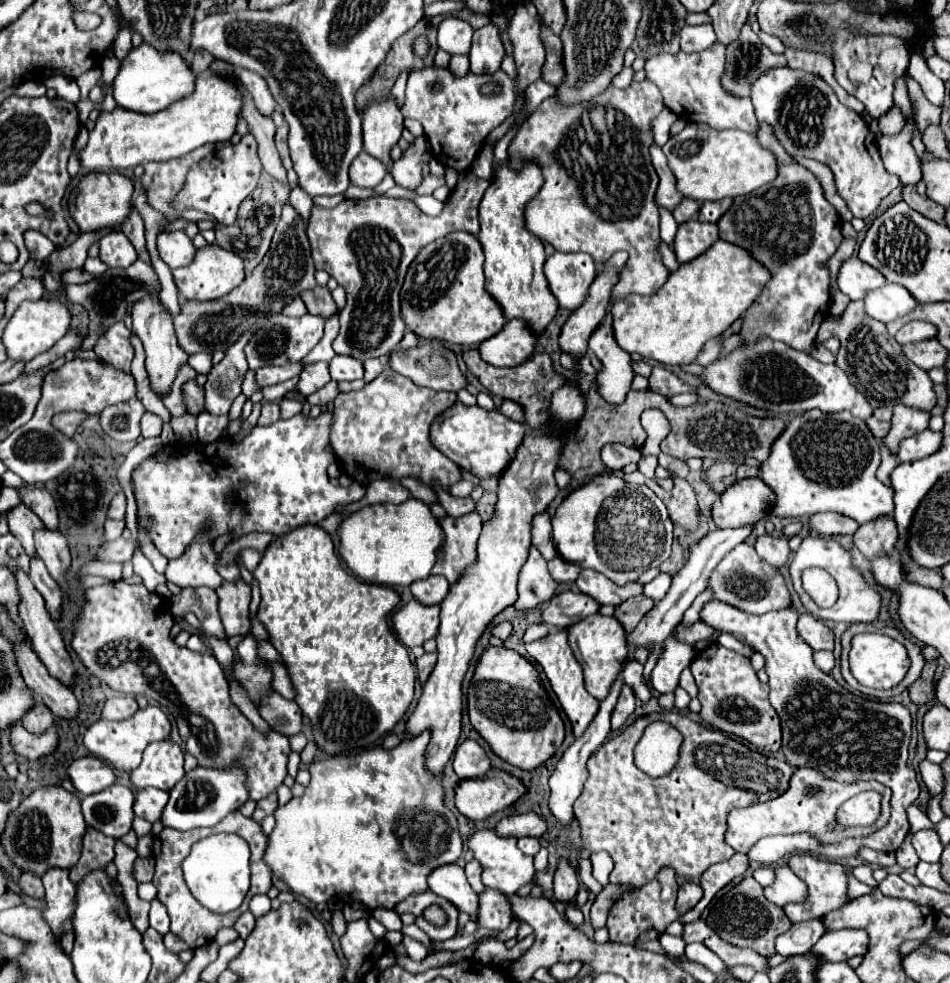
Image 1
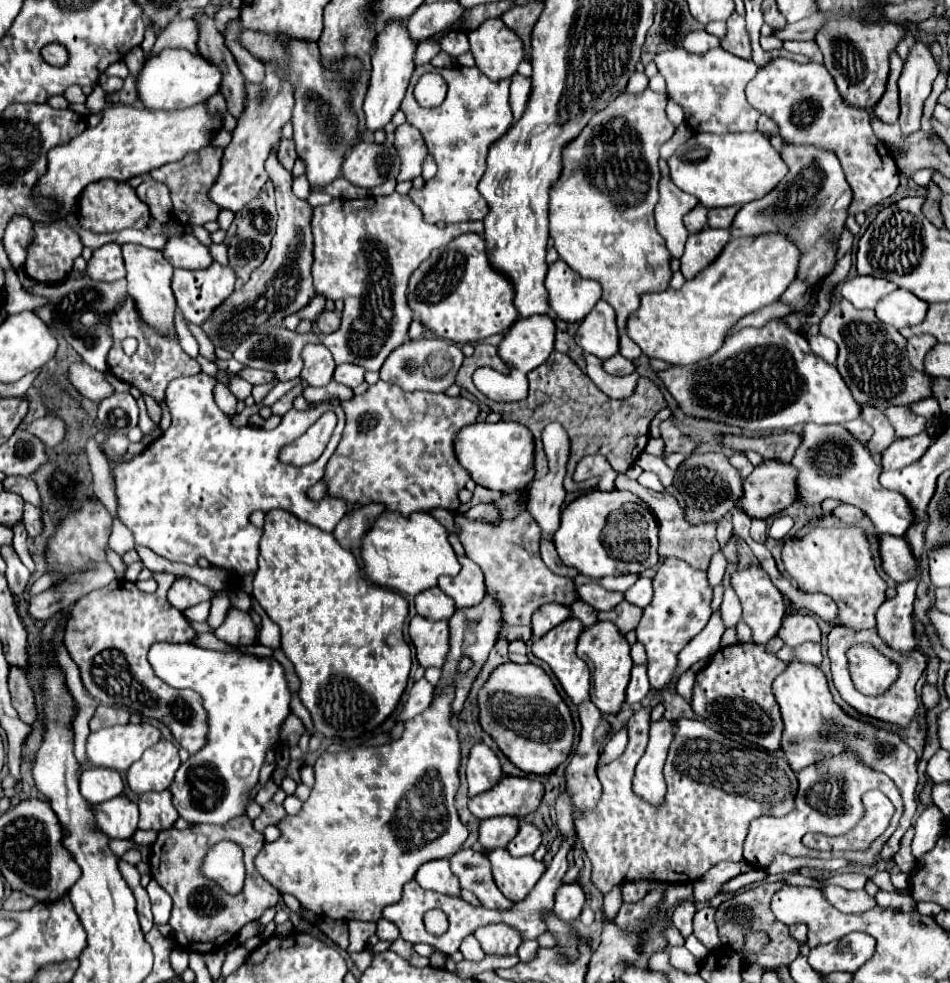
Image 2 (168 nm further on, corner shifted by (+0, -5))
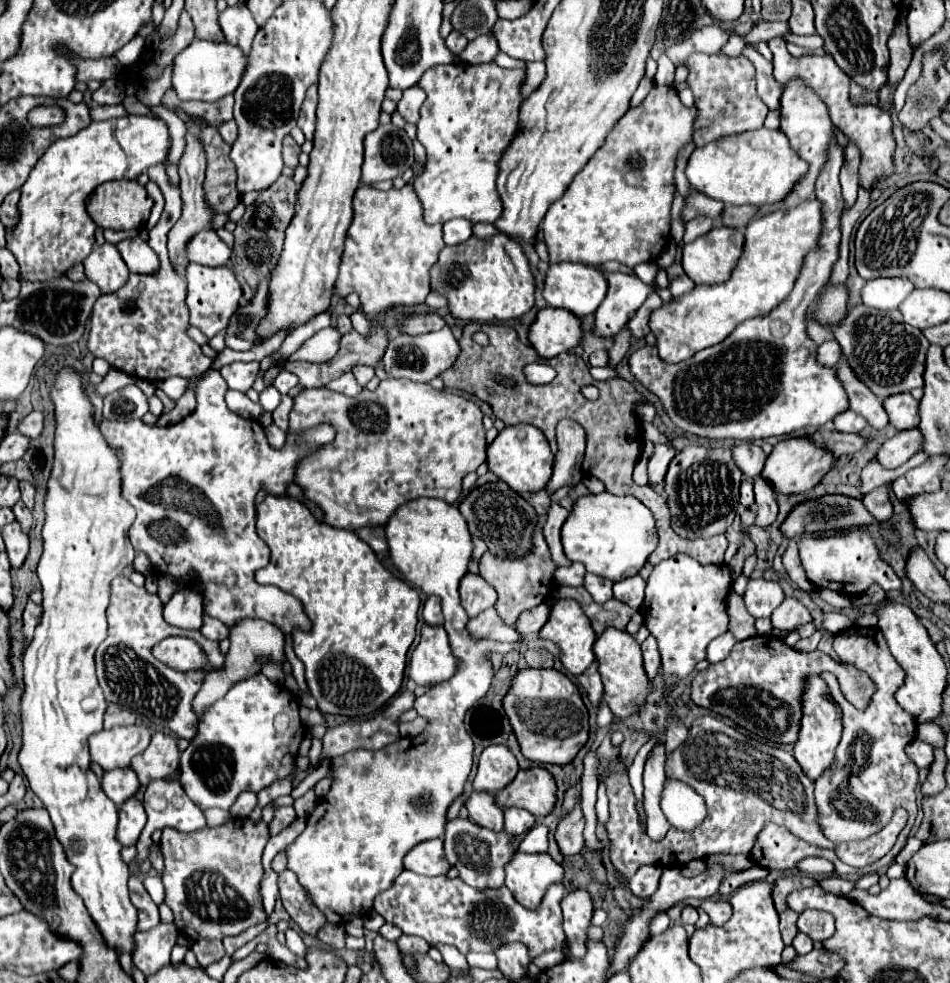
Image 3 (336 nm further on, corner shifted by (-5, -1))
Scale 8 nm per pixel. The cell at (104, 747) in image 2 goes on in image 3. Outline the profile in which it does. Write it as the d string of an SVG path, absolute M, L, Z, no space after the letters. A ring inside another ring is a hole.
M114 727L92 735L92 761L104 771L128 767L130 759L142 753L150 743L152 731L148 727Z

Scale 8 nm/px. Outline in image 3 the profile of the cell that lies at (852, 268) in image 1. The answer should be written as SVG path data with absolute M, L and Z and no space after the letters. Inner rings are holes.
M872 279L862 289L862 301L868 307L882 307L882 311L898 309L900 303L914 291L908 279Z

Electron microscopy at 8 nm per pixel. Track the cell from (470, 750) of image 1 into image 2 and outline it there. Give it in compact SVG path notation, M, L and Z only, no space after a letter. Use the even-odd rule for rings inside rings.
M473 745L467 757L467 783L469 797L475 797L487 789L491 789L501 779L501 765L497 755L485 745Z

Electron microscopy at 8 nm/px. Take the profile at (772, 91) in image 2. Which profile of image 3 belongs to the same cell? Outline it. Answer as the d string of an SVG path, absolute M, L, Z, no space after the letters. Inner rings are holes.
M774 37L768 41L768 47L774 55L774 77L778 83L786 85L788 79L800 77L806 81L806 85L814 87L814 91L822 97L822 101L828 105L830 119L838 129L856 141L856 145L862 151L862 165L860 165L860 187L872 189L872 183L878 177L890 177L894 173L892 167L892 155L894 155L894 137L892 137L892 121L886 111L882 111L876 105L854 105L848 95L848 75L834 63L830 55L824 57L800 57L794 59L786 49L784 37Z

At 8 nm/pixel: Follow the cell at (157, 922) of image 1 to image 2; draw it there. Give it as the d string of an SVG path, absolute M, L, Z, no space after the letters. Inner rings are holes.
M153 879L147 885L147 893L149 893L151 905L153 905L153 923L155 925L167 925L169 915L171 915L171 897Z

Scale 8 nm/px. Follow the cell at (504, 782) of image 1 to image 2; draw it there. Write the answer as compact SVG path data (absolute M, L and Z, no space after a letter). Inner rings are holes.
M503 775L497 787L491 787L479 797L469 799L469 811L477 819L511 815L523 819L533 813L543 797L543 785L535 779Z

